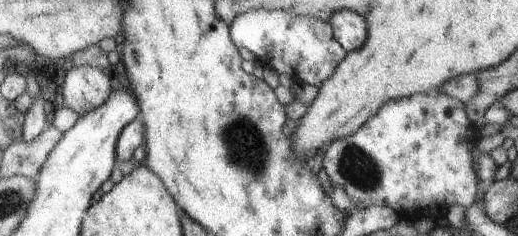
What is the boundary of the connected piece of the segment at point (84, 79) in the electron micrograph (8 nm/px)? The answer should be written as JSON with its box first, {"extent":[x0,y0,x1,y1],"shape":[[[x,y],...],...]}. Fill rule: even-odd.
{"extent":[63,65,111,115],"shape":[[[89,65],[75,67],[67,73],[63,81],[64,106],[78,115],[99,108],[111,96],[111,81],[107,71]]]}

